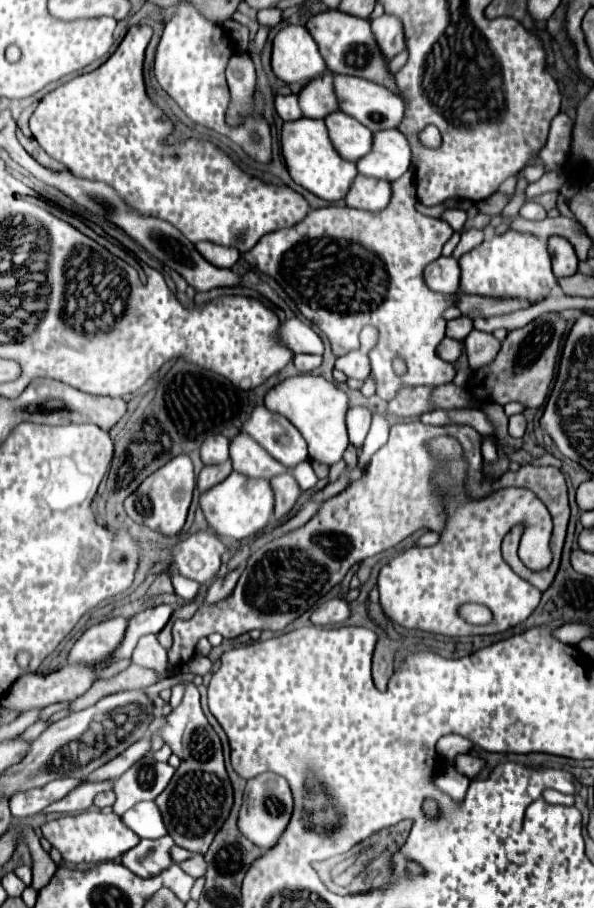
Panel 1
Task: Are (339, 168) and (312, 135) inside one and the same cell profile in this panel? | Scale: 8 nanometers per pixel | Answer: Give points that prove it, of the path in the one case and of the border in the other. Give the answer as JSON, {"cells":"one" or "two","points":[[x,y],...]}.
{"cells":"one","points":[[326,152]]}

